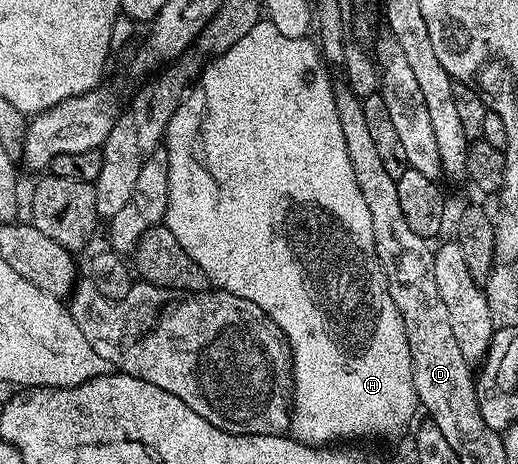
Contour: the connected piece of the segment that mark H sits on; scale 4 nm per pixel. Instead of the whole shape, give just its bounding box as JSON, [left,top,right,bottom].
[163,21,418,445]

